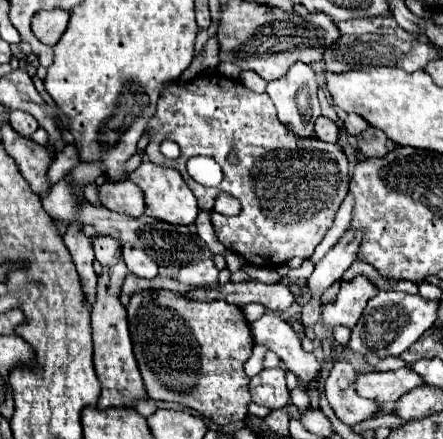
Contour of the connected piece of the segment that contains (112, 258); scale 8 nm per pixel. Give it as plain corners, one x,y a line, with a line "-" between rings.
96,236
94,240
94,254
96,260
102,264
102,274
98,276
98,294
92,308
92,338
94,338
94,368
96,376
102,384
102,394
98,400
98,408
106,410
110,406
122,406
132,408
136,402
146,400
146,388
136,364
136,358
132,354
132,342
128,334
128,320
126,320
126,308
120,304
120,286
128,274
126,264
122,260
120,244
114,238
108,236

